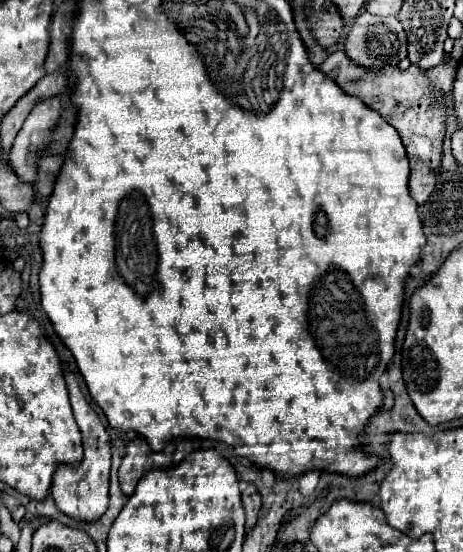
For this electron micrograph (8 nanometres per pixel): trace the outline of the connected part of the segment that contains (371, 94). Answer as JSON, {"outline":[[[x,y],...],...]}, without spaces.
{"outline":[[[343,51],[331,53],[323,65],[319,65],[327,77],[331,77],[347,95],[363,99],[363,103],[377,111],[389,125],[393,125],[401,141],[407,149],[407,157],[411,163],[409,177],[409,193],[421,205],[431,195],[439,169],[441,169],[441,143],[445,135],[445,109],[443,95],[433,93],[427,87],[425,71],[417,67],[409,67],[401,71],[399,67],[383,67],[379,71],[355,65]]]}

